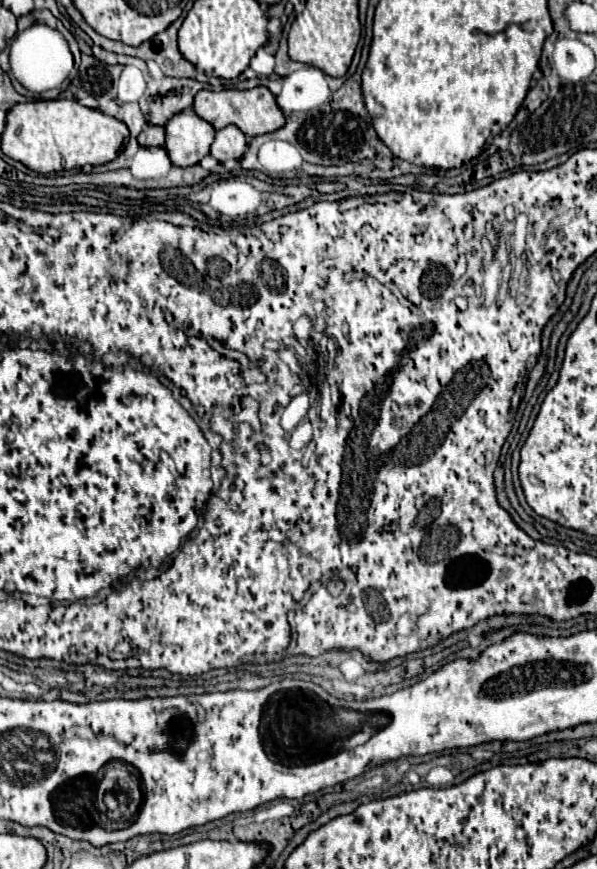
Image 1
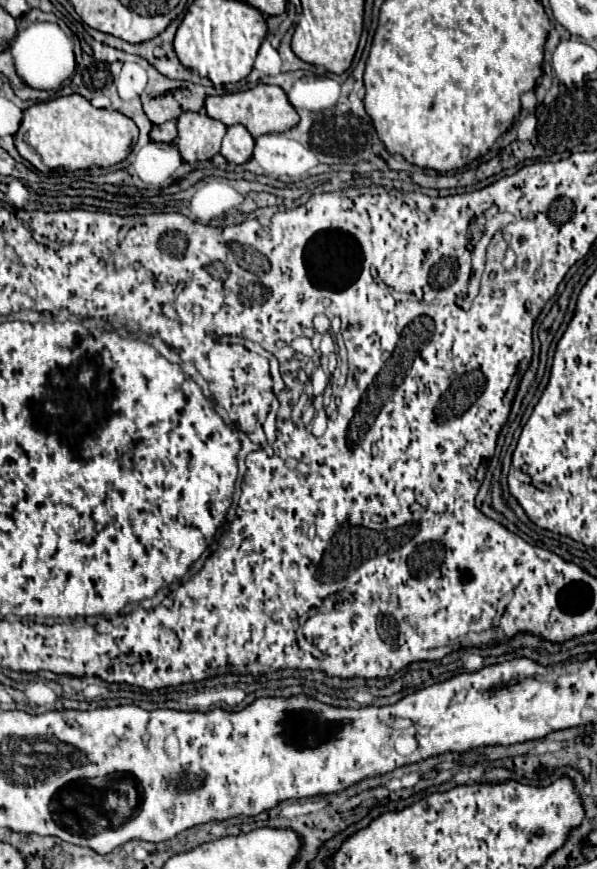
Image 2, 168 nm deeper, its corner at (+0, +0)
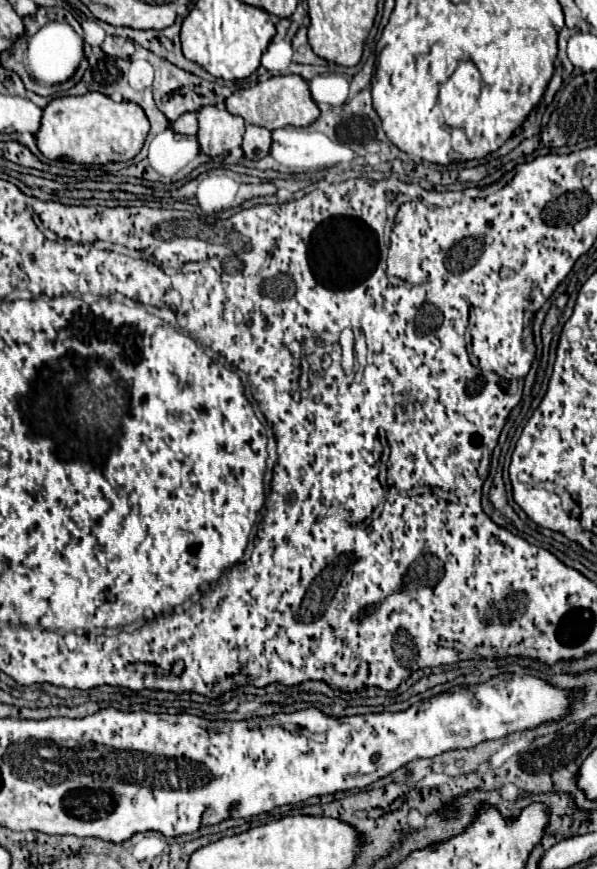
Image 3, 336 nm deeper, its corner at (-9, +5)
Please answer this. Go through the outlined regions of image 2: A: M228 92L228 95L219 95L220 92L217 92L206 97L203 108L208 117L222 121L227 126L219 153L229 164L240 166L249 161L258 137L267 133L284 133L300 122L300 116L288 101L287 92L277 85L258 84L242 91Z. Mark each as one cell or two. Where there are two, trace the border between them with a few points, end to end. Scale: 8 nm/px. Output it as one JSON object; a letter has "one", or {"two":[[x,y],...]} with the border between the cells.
{"A":{"two":[[227,127],[232,124],[241,124],[254,140]]}}

